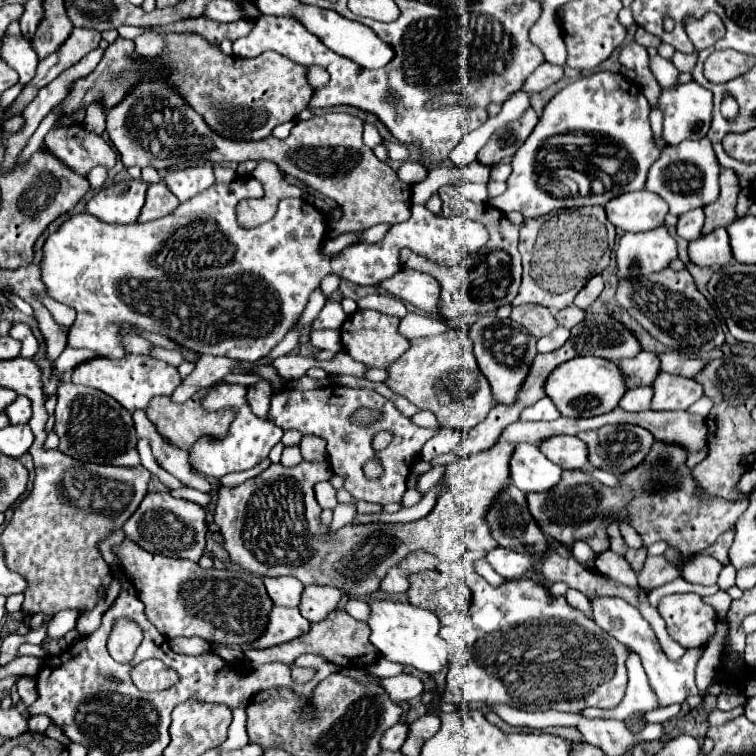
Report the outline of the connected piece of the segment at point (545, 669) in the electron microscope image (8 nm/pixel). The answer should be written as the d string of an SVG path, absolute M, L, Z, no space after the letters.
M475 571L467 573L467 585L473 591L471 613L481 609L497 609L499 623L485 629L473 627L471 633L465 633L467 647L453 655L453 661L447 671L447 687L441 701L463 705L471 701L485 701L489 705L509 705L523 711L567 711L581 713L587 707L613 709L625 695L627 687L627 669L625 659L629 655L627 645L615 641L609 633L603 633L585 613L571 607L565 597L555 597L549 589L533 579L515 579L507 581L501 587L489 585Z

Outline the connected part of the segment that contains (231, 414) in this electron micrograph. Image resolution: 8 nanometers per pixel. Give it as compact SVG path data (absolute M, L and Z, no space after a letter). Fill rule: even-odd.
M211 387L207 389L199 389L193 397L189 397L185 403L173 403L171 395L159 395L153 397L147 405L147 417L155 423L157 431L161 437L165 437L171 445L183 449L183 451L191 451L191 447L197 443L197 439L201 437L213 437L213 439L223 439L229 431L231 421L235 419L235 411L233 409L221 409L215 413L209 413L203 409L201 401L203 397L209 393ZM207 431L217 431L217 433L207 433Z

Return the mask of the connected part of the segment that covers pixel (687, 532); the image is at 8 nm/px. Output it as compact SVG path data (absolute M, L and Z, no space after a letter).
M653 441L647 457L627 473L619 477L617 487L607 487L601 485L589 471L573 469L563 473L563 481L557 485L557 489L551 489L551 493L529 493L529 509L531 515L539 521L539 527L543 533L549 537L557 539L559 543L571 547L575 541L585 541L595 553L603 553L609 547L609 535L607 535L607 525L617 519L617 523L627 521L643 539L645 545L665 541L669 547L677 549L681 557L693 557L713 545L721 533L733 527L737 517L745 511L749 505L749 498L737 499L737 501L727 501L723 497L707 497L707 493L699 493L699 483L693 479L691 469L685 465L689 451L683 449L679 443L663 443L663 441Z

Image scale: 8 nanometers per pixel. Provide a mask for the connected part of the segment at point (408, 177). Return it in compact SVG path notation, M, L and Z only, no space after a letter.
M405 161L401 165L401 169L397 171L397 175L399 175L399 179L403 183L415 185L415 183L419 183L419 181L423 181L427 177L427 169L421 163L417 163L417 161Z

